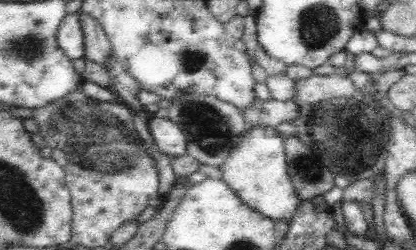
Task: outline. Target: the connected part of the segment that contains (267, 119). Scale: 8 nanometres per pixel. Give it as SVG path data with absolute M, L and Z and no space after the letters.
M257 98L253 106L241 111L248 127L274 129L283 122L293 123L300 115L298 104L294 100L278 101L273 98L266 101Z

